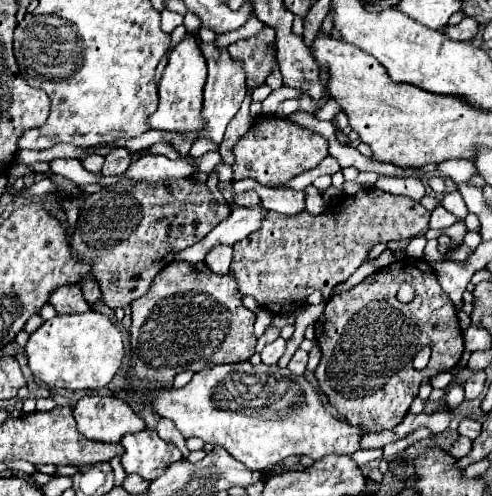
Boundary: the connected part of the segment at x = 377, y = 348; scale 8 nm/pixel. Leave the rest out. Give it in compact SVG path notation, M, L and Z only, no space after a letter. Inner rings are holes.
M412 257L398 259L392 265L368 275L362 283L358 283L350 291L334 295L328 301L322 317L314 323L314 329L316 329L316 341L322 349L322 359L316 369L320 391L328 397L328 403L336 407L340 415L344 415L344 419L350 425L362 425L362 429L366 429L368 433L394 429L404 419L410 403L418 395L418 387L422 385L422 381L452 371L458 365L460 355L464 351L462 331L458 327L458 319L454 317L454 305L450 297L438 285L438 277L434 277L434 269L424 259L412 259ZM404 283L416 289L416 295L410 303L400 303L396 299L396 293ZM424 347L432 349L432 357L428 367L416 371L412 367L412 361L416 353Z

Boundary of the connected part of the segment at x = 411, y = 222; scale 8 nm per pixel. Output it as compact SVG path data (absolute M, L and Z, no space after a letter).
M378 189L360 191L356 193L354 205L350 205L348 209L336 205L324 211L322 215L310 215L308 211L300 211L296 215L282 215L276 211L268 211L266 217L262 219L262 227L234 245L234 259L230 271L236 277L240 293L252 295L262 309L270 311L272 315L292 313L292 301L302 305L306 297L316 289L320 289L326 299L336 283L346 281L366 261L368 251L376 243L412 239L418 233L424 233L428 229L428 223L430 223L430 211L424 209L418 201L402 195L382 193Z

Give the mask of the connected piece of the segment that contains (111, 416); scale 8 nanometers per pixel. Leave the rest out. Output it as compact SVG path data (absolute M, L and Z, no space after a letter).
M86 395L74 407L78 431L92 441L118 443L124 433L144 429L144 421L122 399Z

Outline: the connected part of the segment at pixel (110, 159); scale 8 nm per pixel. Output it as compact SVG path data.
M116 147L106 155L102 173L104 175L122 175L132 163L132 151L128 147Z

